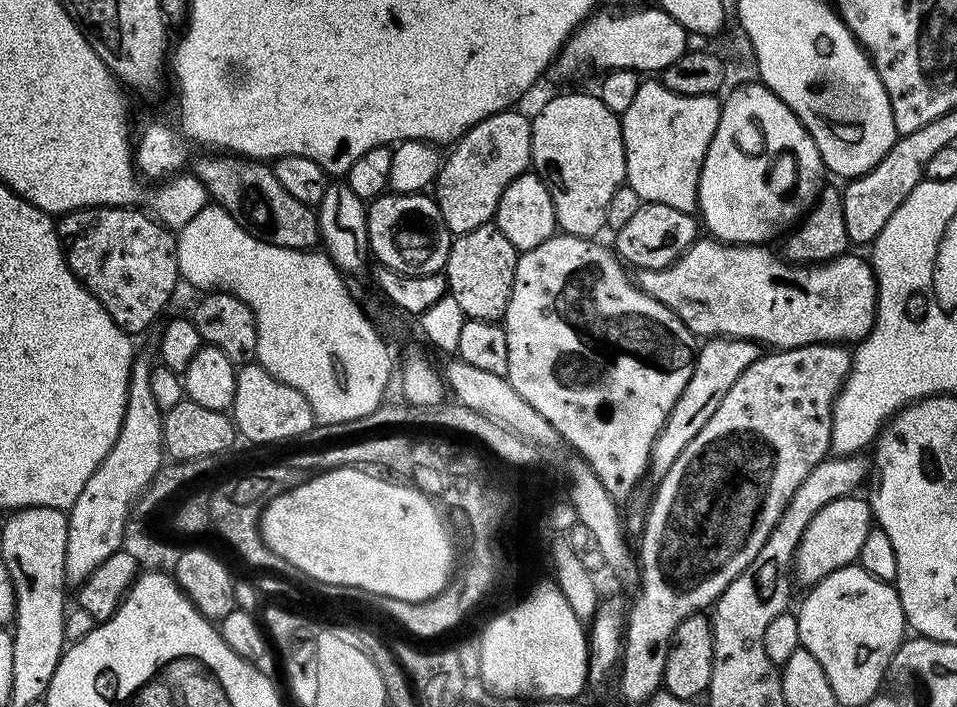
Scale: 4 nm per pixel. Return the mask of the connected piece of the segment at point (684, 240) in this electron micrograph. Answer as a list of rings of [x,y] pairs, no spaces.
[[[641,203],[638,211],[626,222],[626,226],[615,229],[614,251],[625,265],[633,269],[668,268],[697,239],[698,220],[691,212],[674,210],[674,206]]]

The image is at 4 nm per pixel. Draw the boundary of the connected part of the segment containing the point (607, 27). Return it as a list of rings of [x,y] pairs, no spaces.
[[[659,6],[640,8],[637,12],[599,12],[589,16],[564,43],[554,61],[554,72],[556,68],[558,75],[576,76],[588,67],[631,68],[641,74],[659,74],[683,52],[689,51],[689,33]]]

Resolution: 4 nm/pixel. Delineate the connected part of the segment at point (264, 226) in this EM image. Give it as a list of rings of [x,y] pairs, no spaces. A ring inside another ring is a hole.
[[[204,154],[194,168],[194,174],[200,179],[202,186],[206,186],[209,197],[219,207],[226,209],[251,236],[270,242],[274,246],[305,250],[315,249],[321,243],[317,209],[313,205],[298,202],[298,198],[294,198],[294,194],[289,194],[282,187],[282,182],[278,182],[278,178],[274,178],[272,169],[267,163],[231,154]]]

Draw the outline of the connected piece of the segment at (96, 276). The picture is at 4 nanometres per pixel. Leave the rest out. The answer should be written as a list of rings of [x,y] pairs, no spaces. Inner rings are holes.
[[[136,206],[79,208],[63,213],[58,220],[60,242],[64,246],[70,270],[88,292],[102,302],[106,314],[118,322],[120,330],[129,334],[146,331],[159,318],[160,311],[176,292],[176,283],[179,285],[182,280],[176,257],[176,236],[147,211],[144,213],[140,210]]]

